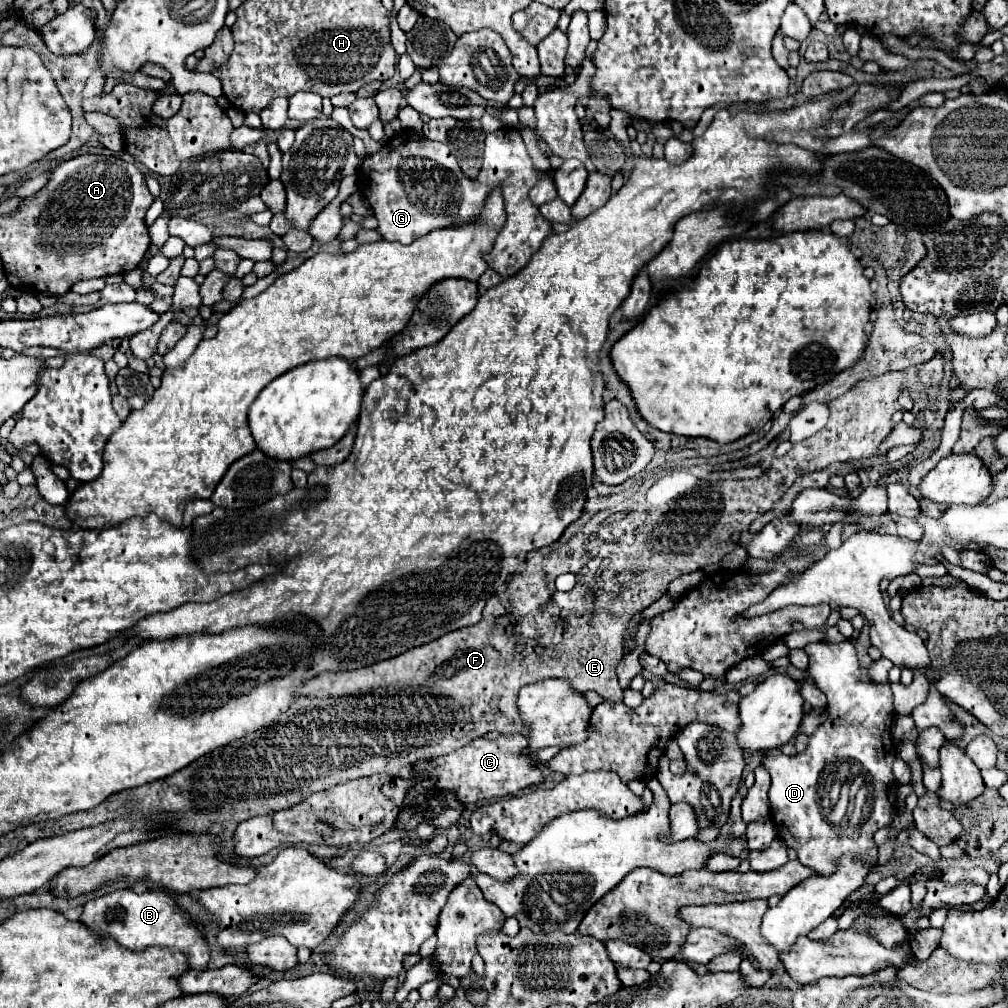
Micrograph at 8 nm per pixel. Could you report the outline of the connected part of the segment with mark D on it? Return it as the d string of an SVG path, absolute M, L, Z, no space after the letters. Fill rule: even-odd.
M843 641L843 643L837 643L837 645L827 645L827 643L809 643L805 647L805 653L809 655L809 673L811 677L815 679L815 685L827 695L827 709L829 709L829 715L827 715L827 721L821 723L817 727L817 731L811 735L811 743L807 747L807 751L795 755L795 757L787 757L781 753L781 749L769 749L765 751L765 755L761 757L761 765L769 771L771 775L771 789L769 789L769 803L771 803L771 819L777 827L777 837L791 849L797 851L799 855L799 861L801 865L805 867L811 867L813 871L817 871L819 875L831 875L835 871L835 863L839 857L843 855L849 855L849 857L863 857L867 859L871 865L877 863L877 845L873 841L873 835L877 829L881 827L887 827L891 825L893 821L893 815L895 815L895 803L897 803L897 785L895 785L895 777L893 777L893 771L891 771L891 761L895 759L895 743L893 743L893 737L891 737L891 725L893 725L893 717L895 717L895 709L893 709L893 695L891 695L891 687L889 685L875 685L875 683L865 683L861 679L861 667L859 667L859 661L857 661L857 651L855 647L849 643L849 641ZM851 781L849 785L849 803L847 803L847 809L845 813L831 813L835 809L835 805L839 803L839 797L841 797L841 787Z

